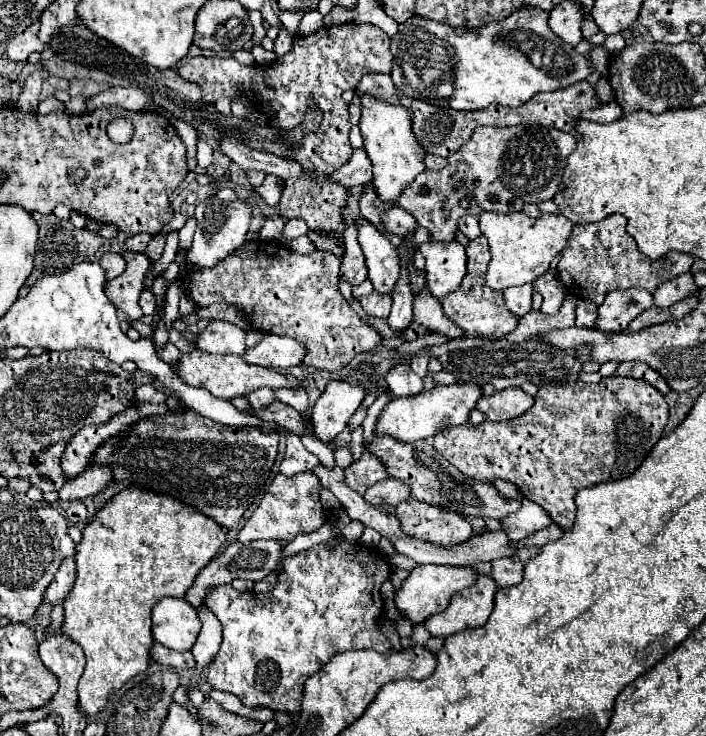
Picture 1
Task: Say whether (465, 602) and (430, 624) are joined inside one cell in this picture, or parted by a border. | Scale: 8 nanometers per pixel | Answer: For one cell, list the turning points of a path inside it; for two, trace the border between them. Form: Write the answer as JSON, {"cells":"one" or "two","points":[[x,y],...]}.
{"cells":"one","points":[[456,621]]}

